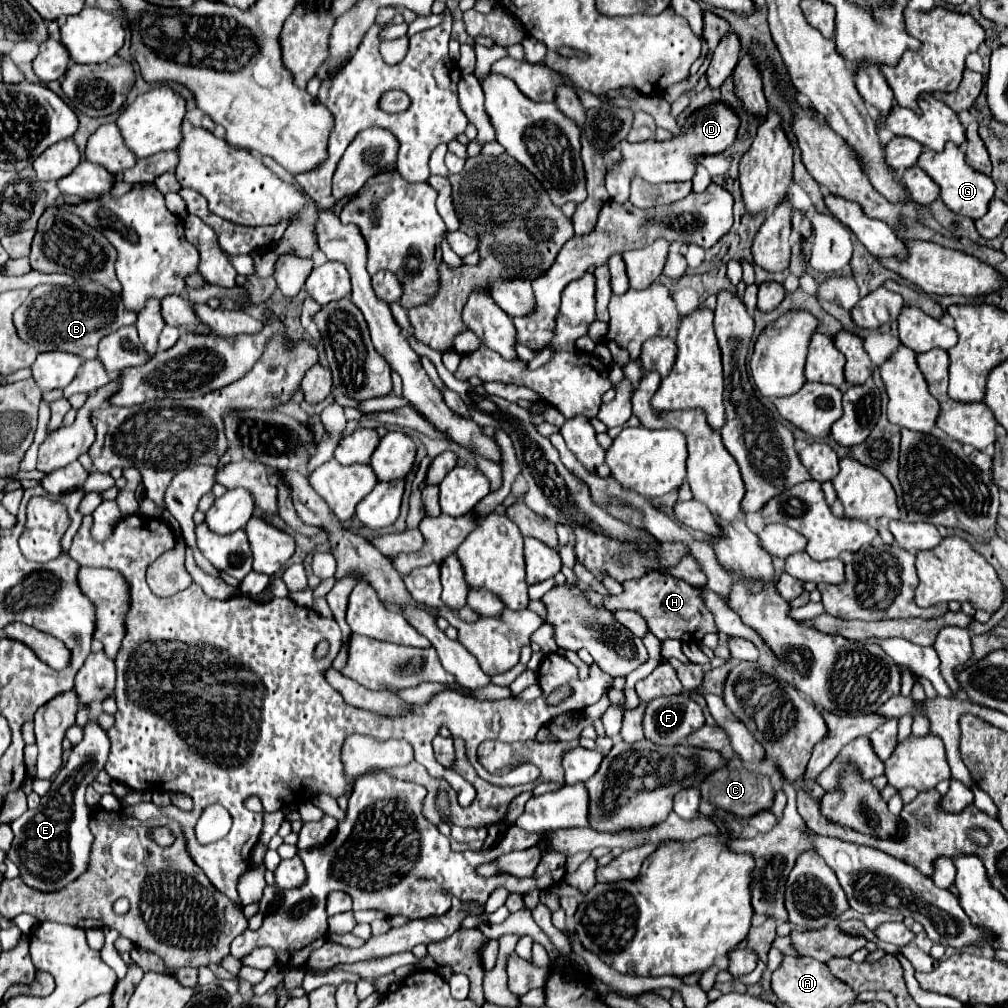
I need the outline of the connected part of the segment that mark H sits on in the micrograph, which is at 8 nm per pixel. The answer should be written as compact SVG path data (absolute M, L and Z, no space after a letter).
M655 571L655 573L649 573L649 577L643 577L637 581L625 581L623 589L625 591L621 595L605 597L603 605L613 611L629 609L629 611L641 613L641 617L645 617L645 621L649 621L649 631L661 641L679 639L685 643L699 643L703 639L703 635L717 631L713 613L703 603L701 589L691 587L683 579L671 577L669 573Z

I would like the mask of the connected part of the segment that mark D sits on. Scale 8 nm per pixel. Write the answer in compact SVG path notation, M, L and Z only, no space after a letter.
M713 103L709 107L703 107L695 111L687 123L683 125L683 131L679 137L673 137L669 141L641 141L641 143L629 143L621 141L621 161L607 167L605 175L605 189L613 201L625 201L627 189L633 177L641 177L649 183L669 183L669 181L691 181L695 175L695 161L701 155L715 155L725 151L725 147L731 147L737 139L737 127L739 119L737 115L723 103Z

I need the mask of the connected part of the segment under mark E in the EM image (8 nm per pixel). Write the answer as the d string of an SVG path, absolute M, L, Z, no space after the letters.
M95 721L87 723L83 731L83 741L73 747L67 763L55 775L51 789L47 791L47 795L41 797L41 803L33 811L25 811L19 819L11 823L15 837L5 857L19 867L21 879L35 891L47 893L63 889L79 875L83 875L89 867L93 835L89 831L91 811L85 803L85 789L105 767L109 755L109 741L107 733Z

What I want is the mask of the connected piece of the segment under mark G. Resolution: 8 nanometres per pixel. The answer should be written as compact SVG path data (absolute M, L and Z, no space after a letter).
M948 142L943 151L925 151L919 157L919 167L939 185L939 197L943 203L959 215L965 215L973 220L981 218L988 211L989 202L994 196L996 186L989 175L969 169L965 161L965 153L953 142Z

